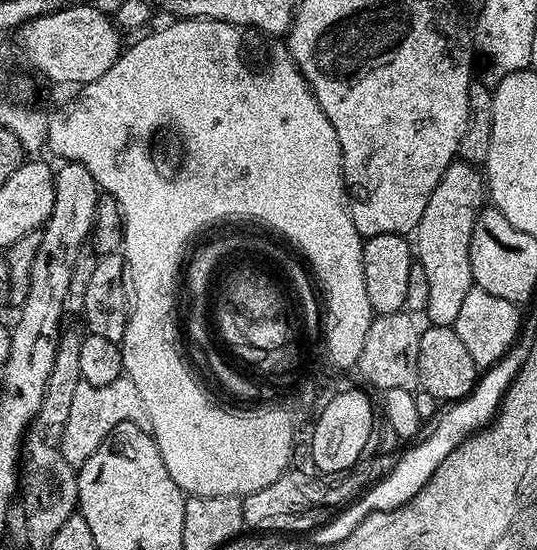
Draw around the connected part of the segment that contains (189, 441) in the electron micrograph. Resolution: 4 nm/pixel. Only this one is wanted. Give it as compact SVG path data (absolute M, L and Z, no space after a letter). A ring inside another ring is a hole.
M180 19L177 21L170 21L167 27L162 27L159 31L151 30L144 37L144 41L139 41L138 44L125 48L122 54L119 55L118 60L112 65L112 69L108 69L108 73L104 73L104 77L100 77L96 81L85 84L81 88L82 96L79 99L74 99L71 103L66 103L63 107L58 107L53 112L49 112L48 120L46 122L46 147L54 155L59 155L59 160L69 161L72 163L83 163L88 169L88 173L92 173L92 177L98 182L99 188L105 194L112 197L113 202L117 203L118 208L122 211L122 250L121 254L126 261L126 277L128 280L129 290L132 292L132 306L130 308L130 320L126 326L126 337L124 340L124 375L125 378L132 381L132 385L136 385L136 389L140 389L142 394L142 406L144 408L144 419L148 424L148 430L153 435L156 445L160 449L160 457L164 457L164 465L168 469L168 473L172 477L172 481L176 481L176 485L187 496L199 495L200 497L220 497L221 495L237 495L245 497L251 495L253 491L264 489L268 485L272 485L282 475L287 474L288 468L286 466L290 463L290 450L294 447L294 433L296 433L296 423L286 423L286 414L278 415L278 408L276 407L262 407L258 411L250 411L250 415L230 415L230 411L218 411L218 407L214 407L214 403L210 403L210 399L206 399L206 395L202 395L202 391L198 391L198 387L194 387L194 379L190 379L190 375L186 375L186 367L182 367L182 359L178 359L178 347L174 347L174 342L178 337L178 325L180 322L179 316L170 307L170 287L174 287L174 267L178 267L178 255L182 255L182 243L186 243L186 235L194 235L194 231L198 231L198 227L202 227L202 223L210 223L210 219L222 219L222 215L254 215L254 219L266 219L266 223L274 223L274 227L282 227L283 233L286 235L295 235L298 243L303 243L306 246L306 252L312 253L314 259L314 267L319 267L320 274L326 278L326 287L330 287L330 291L334 291L334 299L330 299L330 343L326 348L330 350L333 366L350 367L350 369L357 368L358 358L360 353L364 353L364 345L368 341L368 329L372 325L375 317L375 311L372 309L372 301L368 301L368 285L364 285L364 253L362 252L362 244L364 236L358 232L356 225L350 216L350 208L346 197L346 182L342 176L342 154L340 153L340 141L336 137L336 129L332 129L332 121L328 121L328 117L324 117L324 109L320 109L320 105L316 101L316 97L312 93L312 89L306 84L306 78L300 73L300 69L294 64L294 59L290 55L290 51L286 47L285 42L279 41L277 38L263 35L261 31L253 31L247 27L237 27L236 25L224 25L224 21L208 21L207 19ZM154 155L159 155L162 159L171 159L172 162L178 163L178 167L182 172L179 175L165 175L164 172L158 168L158 163L154 160Z

